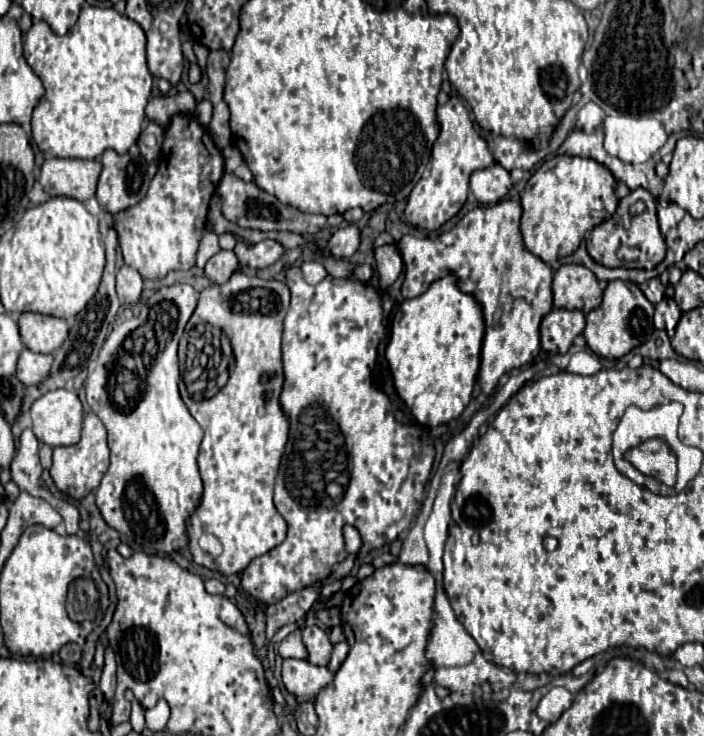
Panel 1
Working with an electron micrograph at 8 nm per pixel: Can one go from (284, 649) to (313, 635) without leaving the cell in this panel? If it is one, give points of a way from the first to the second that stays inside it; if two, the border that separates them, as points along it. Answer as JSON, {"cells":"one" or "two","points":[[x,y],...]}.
{"cells":"two","points":[[302,629],[303,643],[305,644],[305,649],[307,649],[306,659]]}

